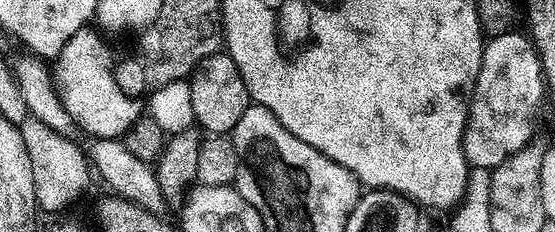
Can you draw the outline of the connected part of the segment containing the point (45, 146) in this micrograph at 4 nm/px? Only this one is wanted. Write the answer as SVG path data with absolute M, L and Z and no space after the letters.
M27 116L19 126L23 135L23 144L27 149L28 157L31 160L32 181L35 184L35 196L38 207L44 212L57 212L63 209L69 202L73 201L87 186L91 166L88 155L83 148L79 148L72 137L63 136L51 129L51 126L44 125L39 119Z

